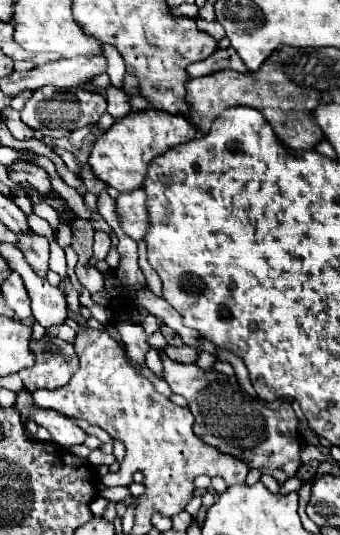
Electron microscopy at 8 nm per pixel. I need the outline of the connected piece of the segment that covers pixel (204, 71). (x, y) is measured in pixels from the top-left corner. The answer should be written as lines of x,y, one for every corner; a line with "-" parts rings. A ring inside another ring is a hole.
233,47
217,49
207,59
191,63
187,67
187,75
189,77
203,77
203,75
211,75
213,71
221,71
221,69
235,69
235,71
245,73
245,65
241,63
241,59
237,59
237,53
233,51

